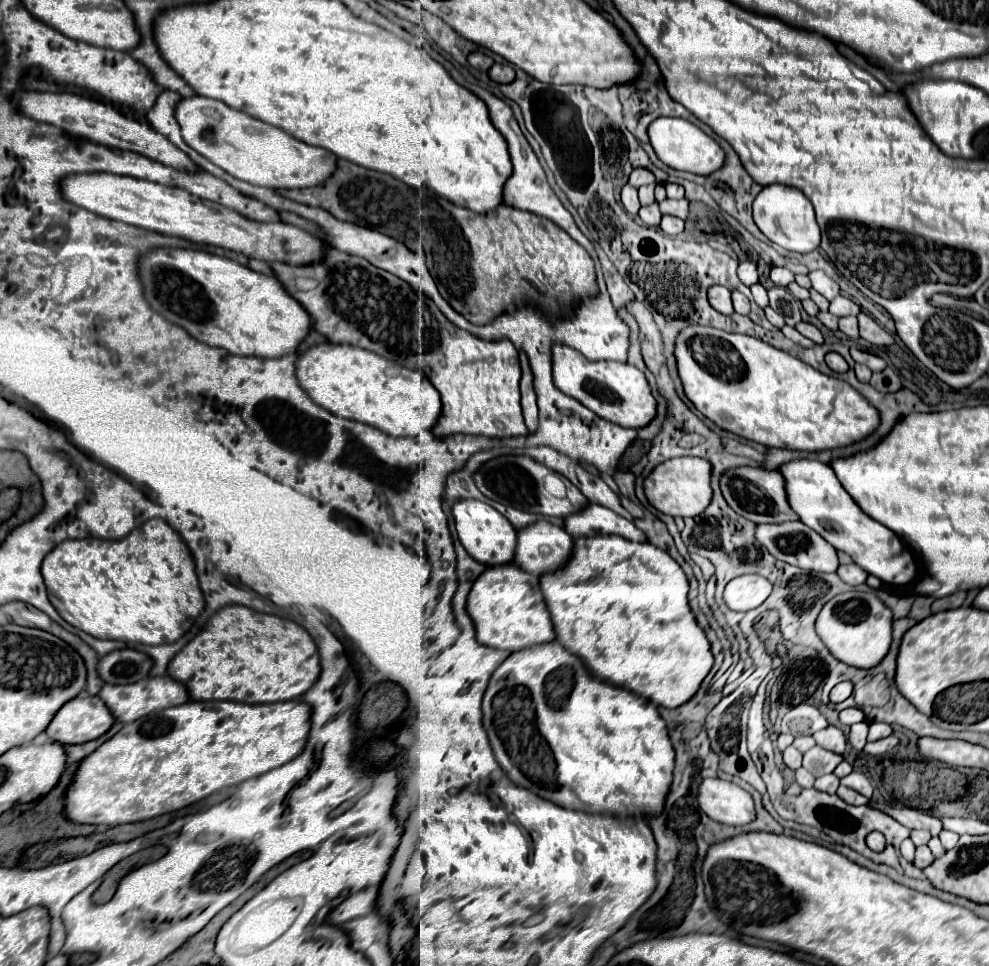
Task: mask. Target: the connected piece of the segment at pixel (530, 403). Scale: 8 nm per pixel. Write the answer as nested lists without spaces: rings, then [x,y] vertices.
[[[528,369],[528,375],[522,375],[520,395],[522,395],[522,411],[524,411],[526,427],[530,431],[536,431],[538,407],[536,407],[536,395],[534,395],[534,389],[532,389],[532,373],[530,373],[530,369]]]

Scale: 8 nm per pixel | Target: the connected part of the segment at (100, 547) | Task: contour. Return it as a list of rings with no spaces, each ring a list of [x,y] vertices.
[[[150,519],[120,541],[76,539],[56,545],[42,561],[48,599],[72,627],[96,637],[124,643],[162,645],[178,641],[204,609],[204,597],[194,571],[194,559],[182,537],[164,521]]]

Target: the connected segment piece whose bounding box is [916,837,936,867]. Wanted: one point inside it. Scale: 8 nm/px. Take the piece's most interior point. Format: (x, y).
(924, 856)

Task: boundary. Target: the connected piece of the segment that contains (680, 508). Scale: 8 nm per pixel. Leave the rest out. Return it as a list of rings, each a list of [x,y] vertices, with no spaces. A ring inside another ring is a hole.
[[[678,457],[660,463],[646,479],[644,493],[652,507],[670,517],[692,517],[700,515],[712,499],[710,489],[710,463],[698,457]]]

